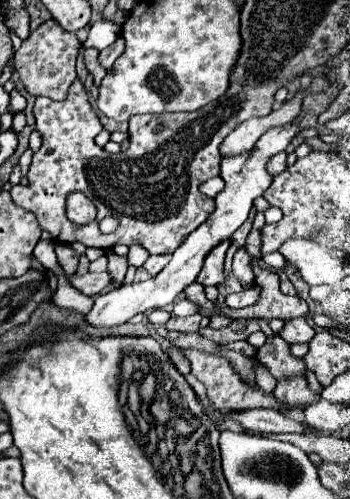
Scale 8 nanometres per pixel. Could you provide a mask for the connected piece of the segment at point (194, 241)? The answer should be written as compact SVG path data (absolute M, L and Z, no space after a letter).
M294 119L286 127L274 127L274 129L266 131L256 141L256 145L254 145L254 149L250 153L222 159L220 177L224 179L226 187L216 195L216 211L208 217L208 221L204 221L196 231L192 231L186 237L186 241L172 253L170 263L156 277L152 277L148 281L142 281L142 283L124 283L124 285L112 289L112 291L106 291L106 293L98 295L96 301L94 301L94 307L92 307L92 311L88 313L86 319L90 323L94 323L94 325L118 325L118 323L126 323L136 313L144 313L148 309L158 309L158 307L164 307L168 303L174 303L174 299L192 281L196 281L206 253L214 245L218 245L218 241L232 237L232 233L248 219L248 213L252 209L252 201L256 197L260 197L266 191L266 185L270 185L270 181L272 181L272 175L266 173L268 157L284 151L298 131L300 131L298 119Z

